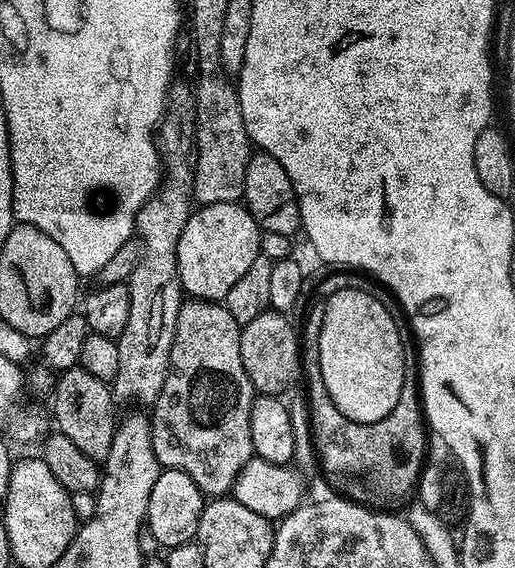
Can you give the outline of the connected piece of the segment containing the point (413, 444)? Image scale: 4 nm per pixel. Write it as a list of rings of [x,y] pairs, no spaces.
[[[319,297],[318,300],[315,301],[314,304],[310,307],[310,312],[306,315],[306,324],[303,327],[300,327],[300,371],[304,376],[306,375],[306,395],[310,398],[310,423],[314,426],[314,447],[318,450],[320,467],[328,467],[332,471],[339,471],[340,473],[352,473],[356,476],[364,476],[364,477],[373,477],[375,479],[374,484],[375,488],[379,491],[379,494],[386,496],[396,496],[397,494],[401,494],[402,491],[406,491],[407,487],[415,487],[418,486],[418,479],[422,473],[422,468],[417,465],[418,459],[427,462],[428,453],[425,449],[426,447],[426,435],[428,436],[428,424],[424,418],[424,408],[422,405],[422,397],[420,394],[420,360],[418,358],[418,345],[416,342],[416,336],[413,331],[410,329],[409,322],[402,321],[399,322],[398,332],[400,333],[400,345],[404,349],[404,385],[400,389],[400,401],[396,401],[396,405],[392,409],[392,413],[388,413],[388,417],[384,417],[378,423],[357,423],[356,421],[352,421],[348,417],[344,417],[344,413],[340,413],[340,409],[336,409],[336,405],[331,401],[330,394],[328,393],[328,389],[324,385],[324,381],[322,380],[322,374],[318,371],[318,366],[320,365],[320,357],[318,356],[318,338],[320,337],[320,325],[324,321],[324,309],[326,308],[325,298]]]

